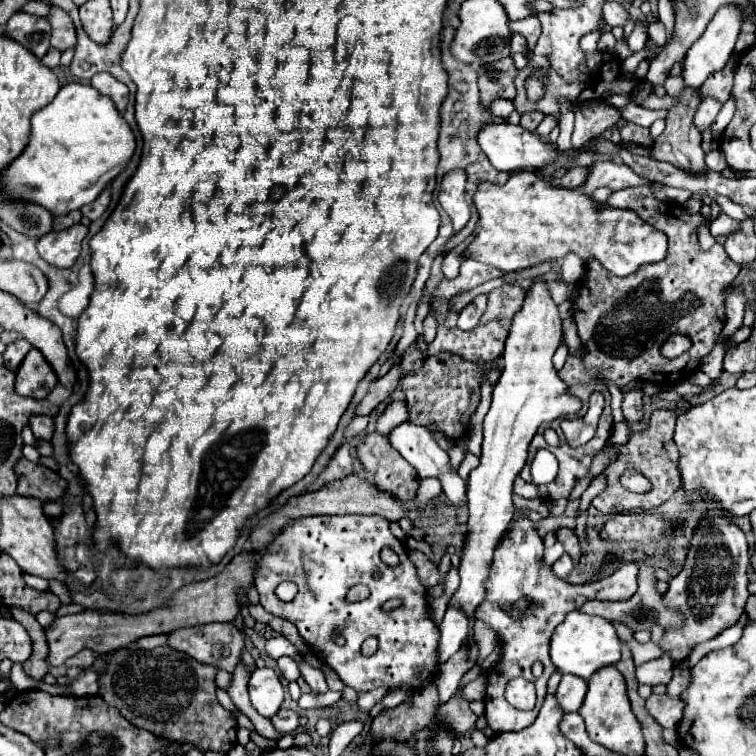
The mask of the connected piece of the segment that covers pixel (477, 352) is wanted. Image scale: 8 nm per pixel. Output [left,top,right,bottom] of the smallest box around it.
[427,299,509,363]

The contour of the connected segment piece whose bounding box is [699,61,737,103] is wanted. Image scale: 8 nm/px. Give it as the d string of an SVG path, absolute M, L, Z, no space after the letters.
M731 61L721 71L710 75L699 88L699 96L705 97L705 93L707 93L711 97L719 97L719 101L725 103L729 99L729 95L731 95L731 85L733 85L735 69L737 69L737 63Z

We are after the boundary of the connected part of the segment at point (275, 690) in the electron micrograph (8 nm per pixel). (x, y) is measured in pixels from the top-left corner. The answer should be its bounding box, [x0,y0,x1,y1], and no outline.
[249,667,283,719]

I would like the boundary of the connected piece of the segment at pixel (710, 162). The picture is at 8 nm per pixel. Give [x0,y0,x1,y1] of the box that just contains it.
[705,153,727,171]

